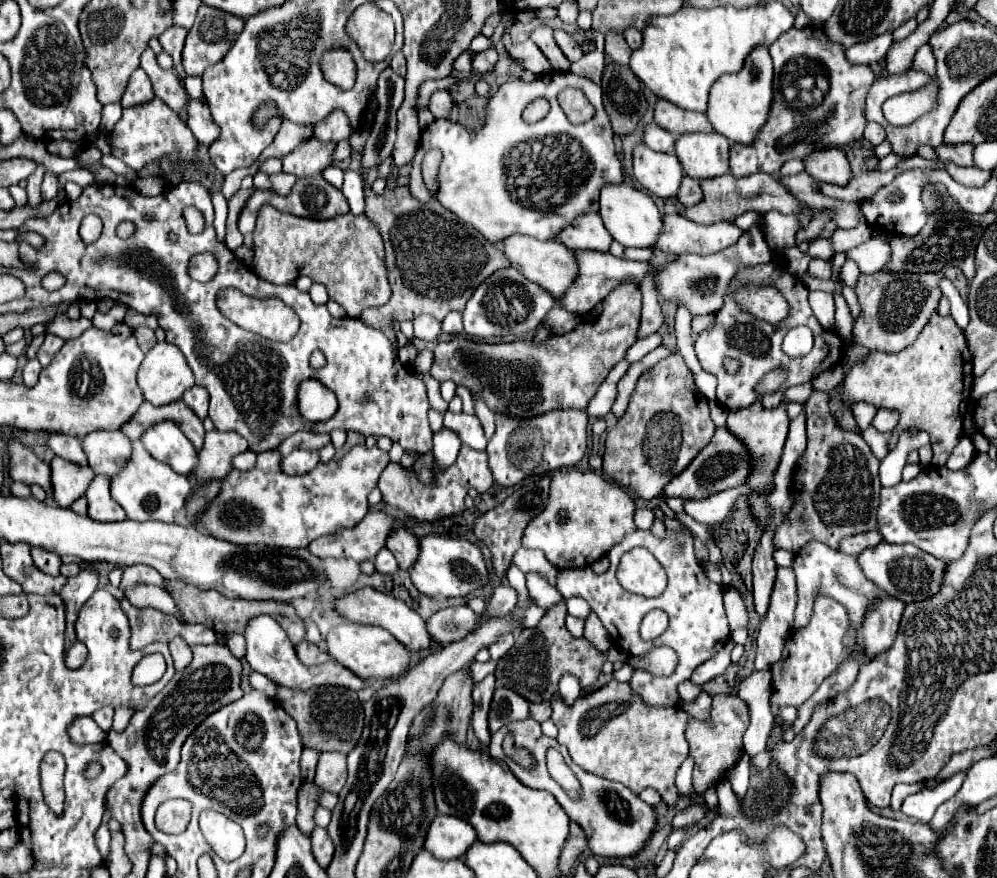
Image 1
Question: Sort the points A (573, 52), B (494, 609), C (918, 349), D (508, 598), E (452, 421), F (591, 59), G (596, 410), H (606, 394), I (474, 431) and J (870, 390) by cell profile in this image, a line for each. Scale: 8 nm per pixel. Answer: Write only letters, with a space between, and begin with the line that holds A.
A
B D
C J
E I
F
G H

